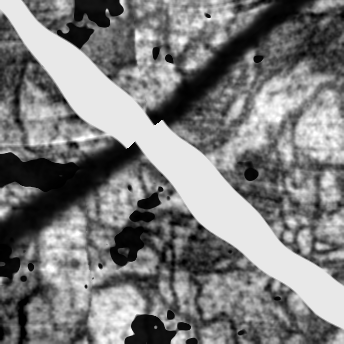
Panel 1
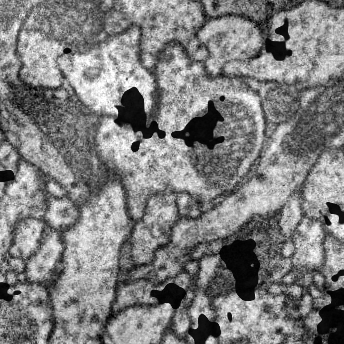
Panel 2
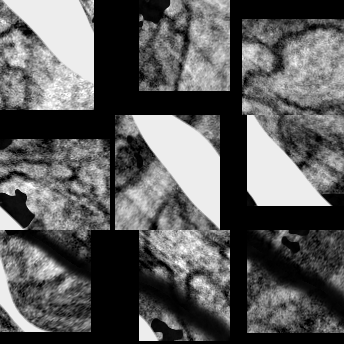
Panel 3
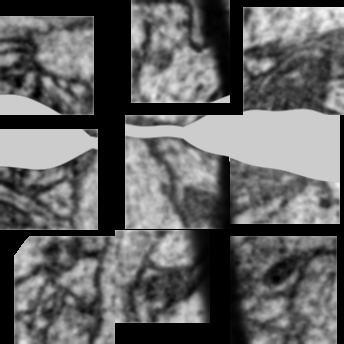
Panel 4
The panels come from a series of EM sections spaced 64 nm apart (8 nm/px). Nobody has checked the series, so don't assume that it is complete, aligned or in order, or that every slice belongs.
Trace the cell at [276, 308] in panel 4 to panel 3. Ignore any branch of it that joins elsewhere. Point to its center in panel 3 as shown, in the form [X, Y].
[79, 152]

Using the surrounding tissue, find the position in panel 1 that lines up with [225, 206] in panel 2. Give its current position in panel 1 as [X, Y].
[218, 151]

